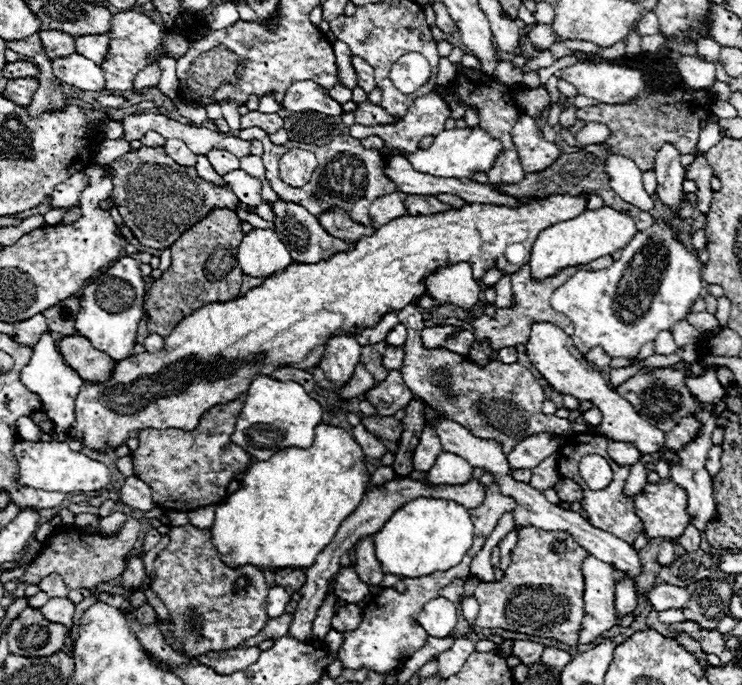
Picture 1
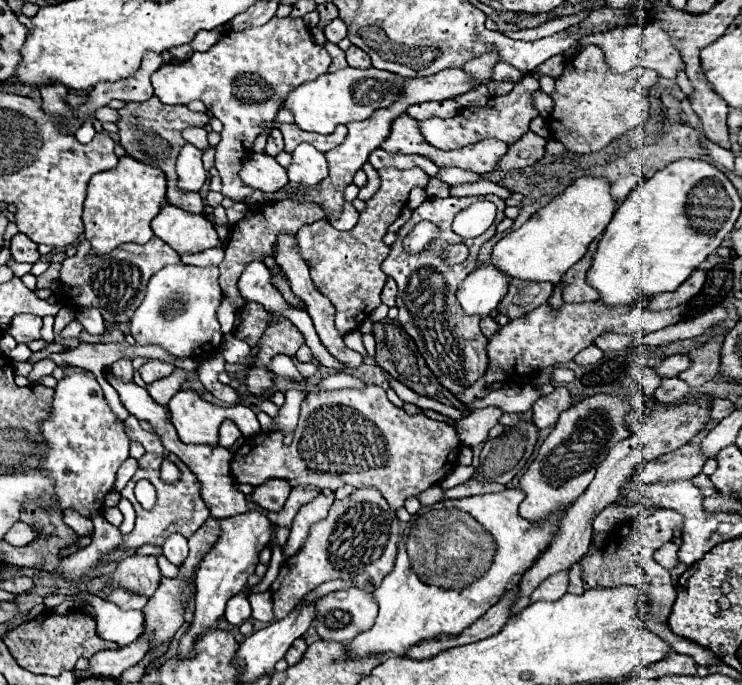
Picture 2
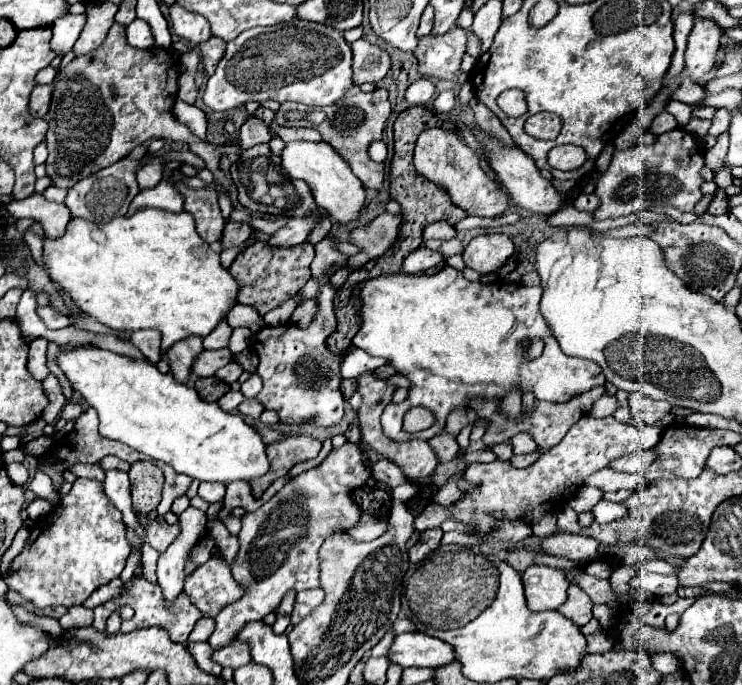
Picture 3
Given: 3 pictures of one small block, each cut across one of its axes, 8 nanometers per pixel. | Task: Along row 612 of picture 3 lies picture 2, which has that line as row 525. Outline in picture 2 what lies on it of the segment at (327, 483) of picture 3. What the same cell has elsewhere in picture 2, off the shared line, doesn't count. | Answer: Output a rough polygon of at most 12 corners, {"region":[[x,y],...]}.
{"region":[[256,510],[220,520],[196,574],[194,640],[246,586],[270,520]]}

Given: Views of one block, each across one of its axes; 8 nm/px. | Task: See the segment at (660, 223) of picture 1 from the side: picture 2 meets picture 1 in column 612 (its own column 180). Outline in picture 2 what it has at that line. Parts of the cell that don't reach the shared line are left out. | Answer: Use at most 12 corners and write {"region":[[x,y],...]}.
{"region":[[168,264],[130,320],[136,344],[208,356],[216,266]]}

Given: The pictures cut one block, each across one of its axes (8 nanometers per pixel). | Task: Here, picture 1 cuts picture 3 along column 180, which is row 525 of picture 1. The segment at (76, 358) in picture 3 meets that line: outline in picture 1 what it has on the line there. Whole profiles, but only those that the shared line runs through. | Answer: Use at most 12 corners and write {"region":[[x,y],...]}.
{"region":[[416,498],[374,536],[386,574],[452,568],[472,546],[468,508]]}

